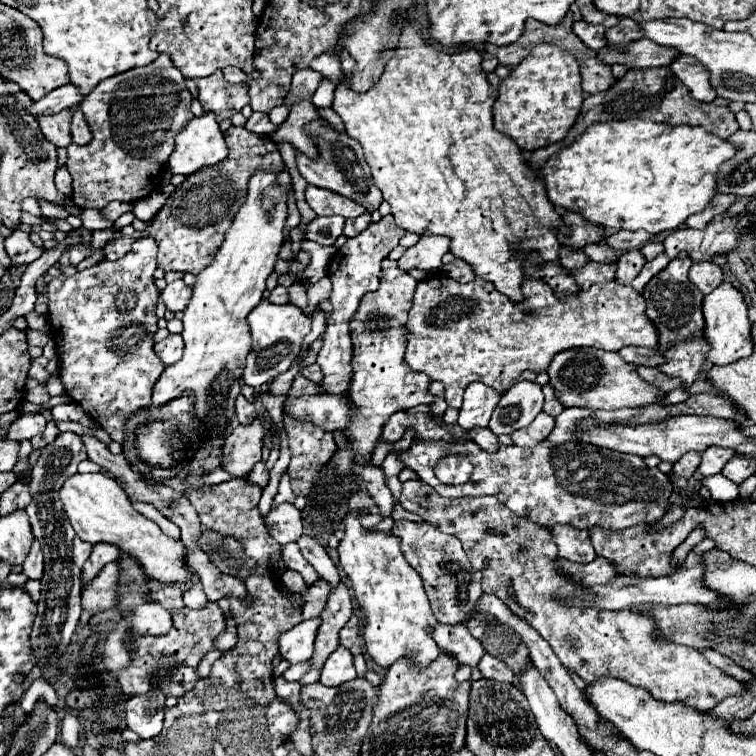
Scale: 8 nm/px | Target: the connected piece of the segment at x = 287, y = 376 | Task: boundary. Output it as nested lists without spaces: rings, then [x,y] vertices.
[[[301,363],[291,365],[291,369],[289,369],[289,371],[281,373],[281,375],[279,375],[279,377],[277,377],[277,379],[271,383],[271,387],[269,387],[271,395],[285,395],[285,393],[289,391],[289,387],[291,387],[293,377],[295,377],[299,371],[301,371]]]

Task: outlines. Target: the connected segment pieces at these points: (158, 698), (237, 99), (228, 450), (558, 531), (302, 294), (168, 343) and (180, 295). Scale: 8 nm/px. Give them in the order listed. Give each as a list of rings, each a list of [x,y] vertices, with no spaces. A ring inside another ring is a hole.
[[[157,689],[135,695],[125,703],[125,721],[131,731],[135,731],[141,739],[157,737],[163,729],[165,715],[165,695],[157,693]]]
[[[217,71],[209,77],[197,79],[199,87],[199,101],[205,113],[215,113],[217,121],[229,119],[239,113],[245,105],[249,105],[249,93],[245,83],[227,83],[223,73]]]
[[[255,419],[251,425],[237,425],[225,439],[221,467],[231,477],[247,477],[251,469],[261,461],[263,447],[263,425]]]
[[[553,525],[551,527],[553,541],[559,549],[559,557],[575,563],[591,563],[597,555],[589,539],[589,531],[575,529],[571,525]]]
[[[295,281],[291,287],[289,287],[289,297],[291,297],[291,303],[305,309],[307,307],[307,287],[303,281]]]
[[[169,335],[167,339],[155,343],[155,353],[161,357],[165,365],[173,365],[183,355],[183,337],[181,335]]]
[[[183,279],[167,283],[167,287],[161,293],[161,299],[165,301],[169,311],[175,311],[175,313],[183,311],[191,301],[191,287]]]

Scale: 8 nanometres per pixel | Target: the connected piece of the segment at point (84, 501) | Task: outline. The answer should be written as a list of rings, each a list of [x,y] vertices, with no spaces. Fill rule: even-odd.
[[[77,473],[65,481],[61,489],[61,501],[65,513],[79,539],[97,545],[111,543],[117,545],[123,553],[133,557],[149,579],[159,583],[187,583],[191,581],[191,571],[187,567],[187,549],[181,539],[167,537],[157,523],[137,513],[127,497],[127,493],[115,483],[115,479],[101,473]]]

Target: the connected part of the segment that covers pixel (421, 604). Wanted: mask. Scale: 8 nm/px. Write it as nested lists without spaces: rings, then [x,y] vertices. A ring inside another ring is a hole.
[[[357,511],[347,513],[343,517],[345,537],[339,543],[337,551],[341,567],[347,573],[355,599],[365,615],[365,649],[371,655],[371,659],[383,669],[391,667],[401,657],[407,657],[413,667],[423,669],[429,663],[433,663],[435,657],[441,655],[441,649],[427,633],[427,629],[437,625],[439,621],[433,617],[421,577],[405,561],[397,537],[377,531],[367,533],[361,527],[361,517],[363,515],[359,515]]]

